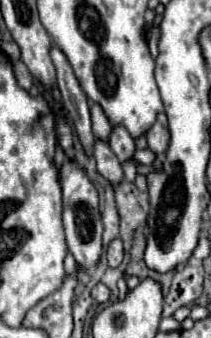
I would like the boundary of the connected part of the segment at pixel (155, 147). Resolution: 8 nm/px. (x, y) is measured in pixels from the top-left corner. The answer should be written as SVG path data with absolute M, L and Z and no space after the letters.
M159 113L157 121L147 131L147 143L149 143L151 151L155 151L155 153L165 153L167 151L169 127L167 127L167 115L165 113Z

